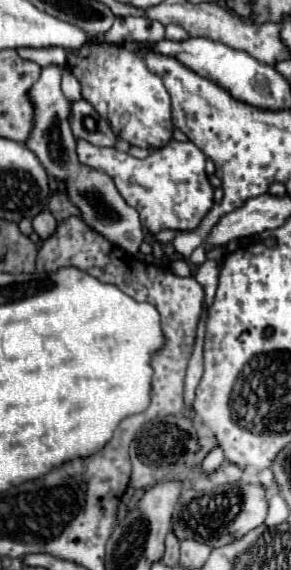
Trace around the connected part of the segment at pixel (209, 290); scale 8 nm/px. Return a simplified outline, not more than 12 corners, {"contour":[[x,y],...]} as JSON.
{"contour":[[207,259],[195,279],[205,289],[205,305],[211,305],[219,263]]}

